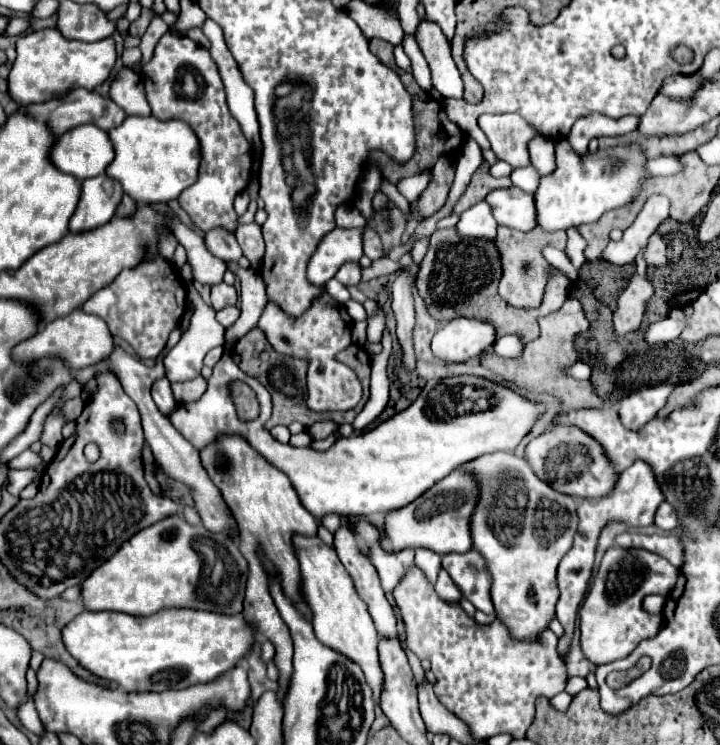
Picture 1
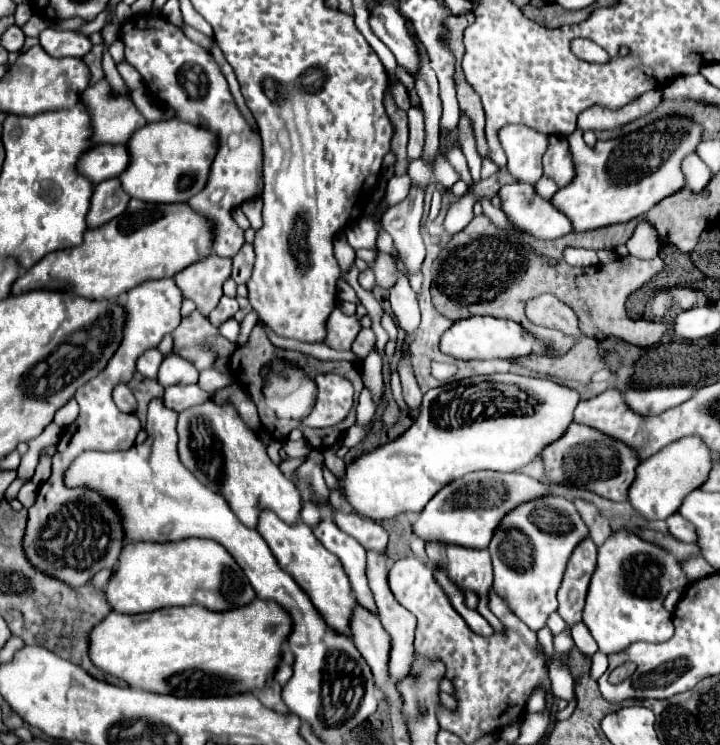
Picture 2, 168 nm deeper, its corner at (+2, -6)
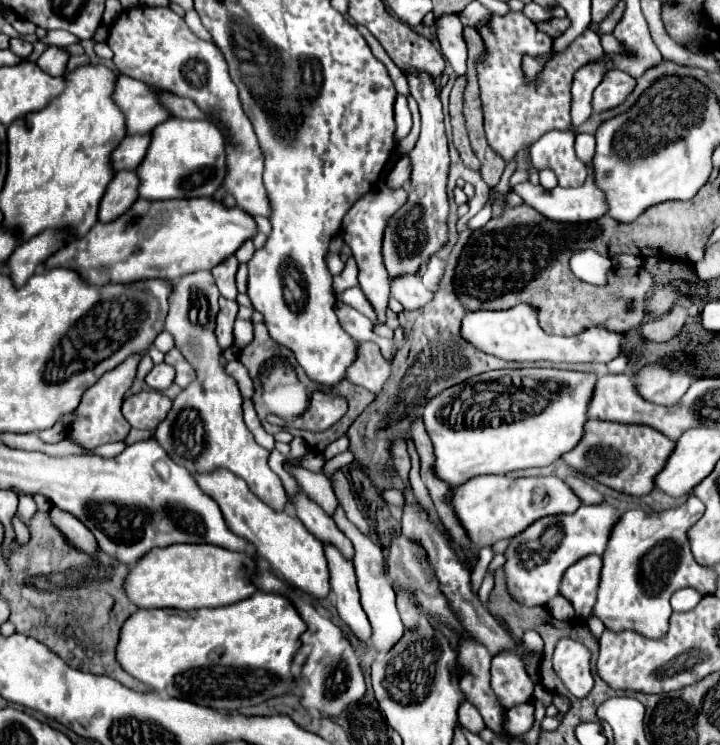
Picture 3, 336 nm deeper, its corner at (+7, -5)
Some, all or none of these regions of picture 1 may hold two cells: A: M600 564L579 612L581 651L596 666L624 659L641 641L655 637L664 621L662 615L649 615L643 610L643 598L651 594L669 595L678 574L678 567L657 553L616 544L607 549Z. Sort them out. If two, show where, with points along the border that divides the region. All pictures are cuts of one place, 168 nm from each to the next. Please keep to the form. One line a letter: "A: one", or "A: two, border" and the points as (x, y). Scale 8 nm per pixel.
A: one

